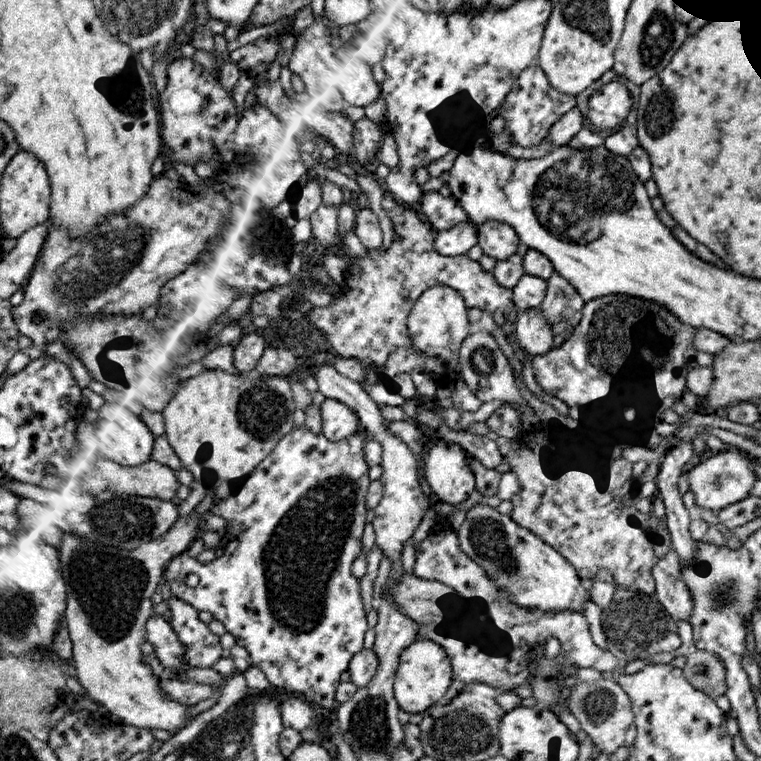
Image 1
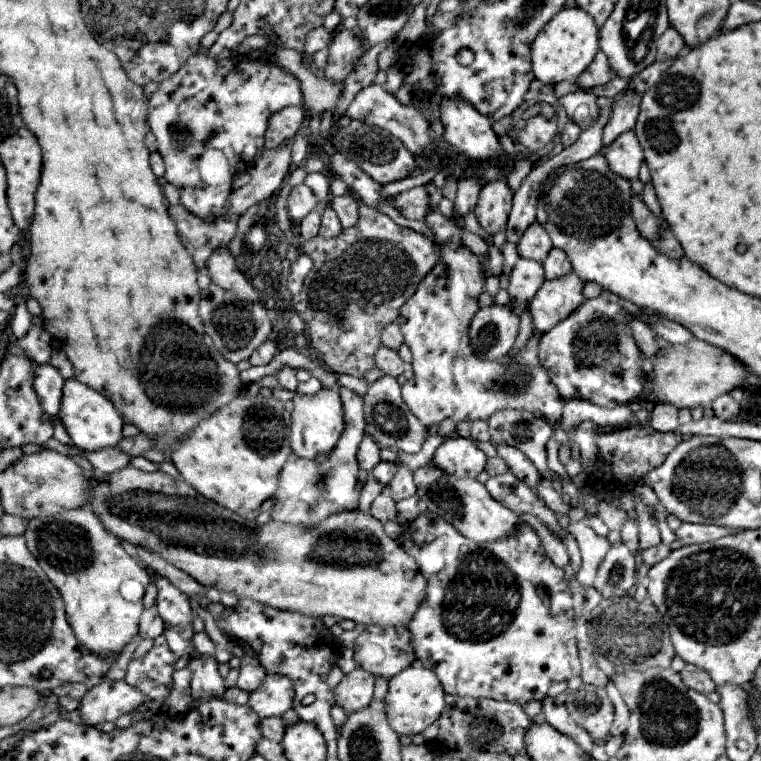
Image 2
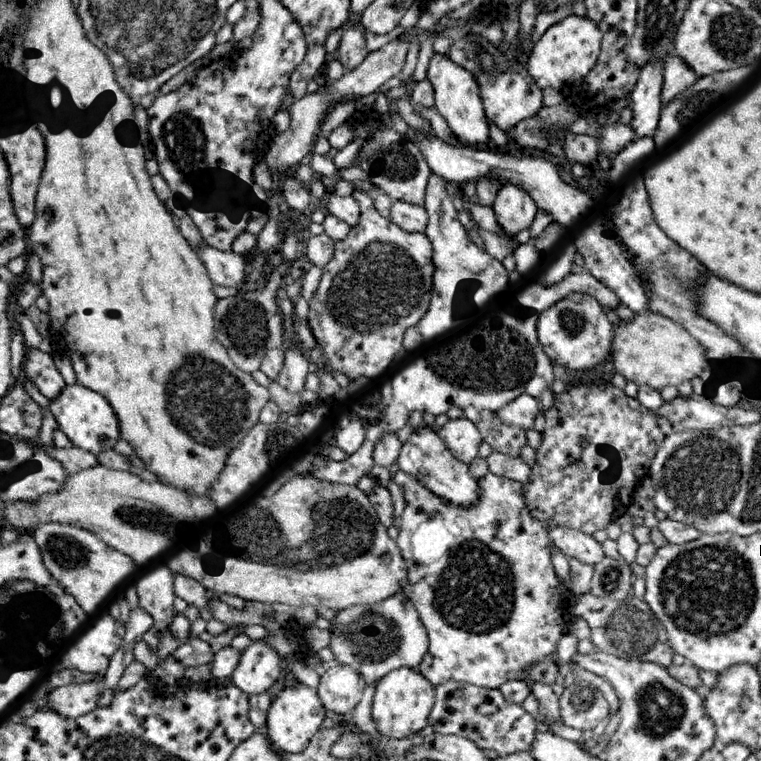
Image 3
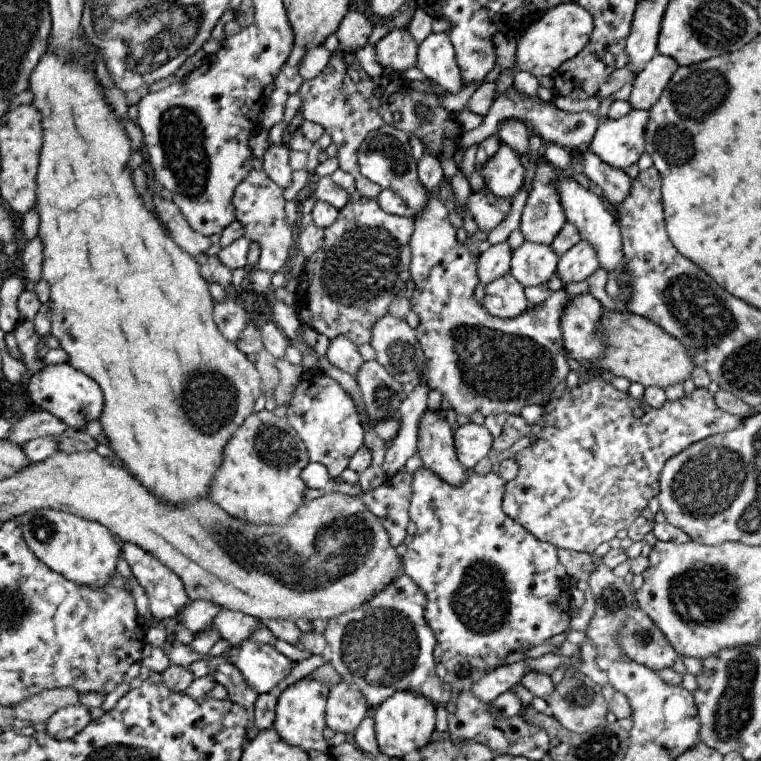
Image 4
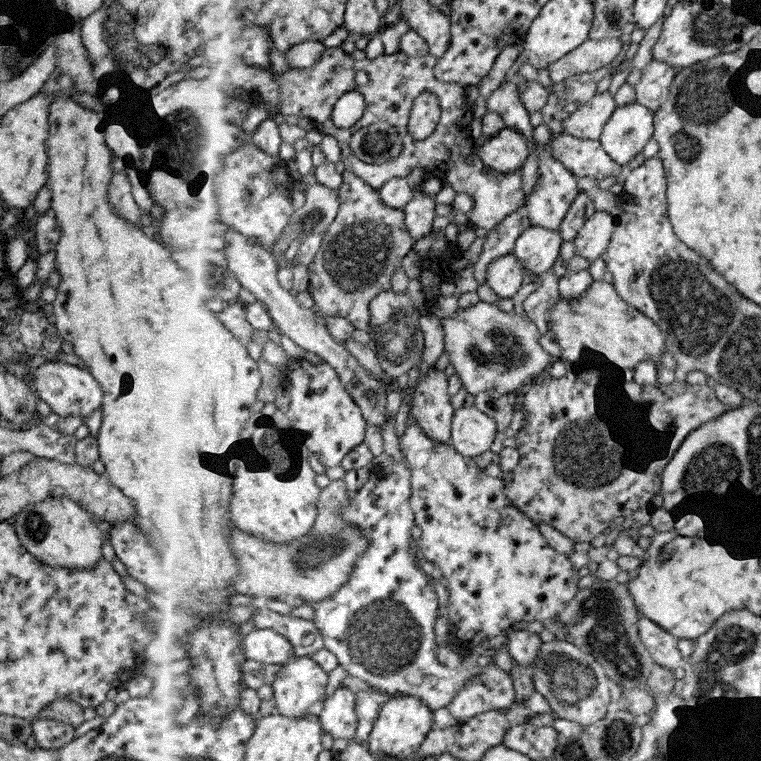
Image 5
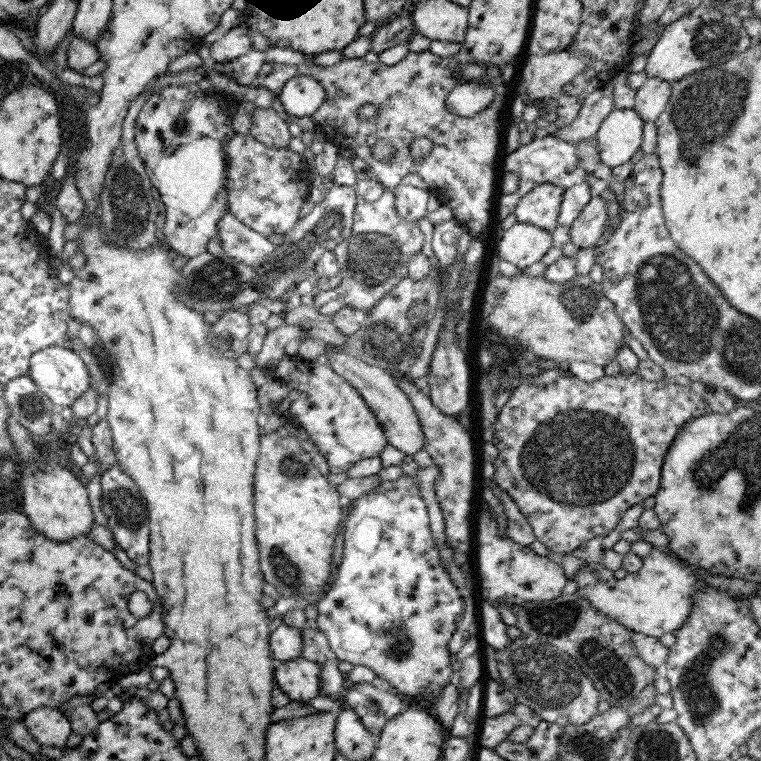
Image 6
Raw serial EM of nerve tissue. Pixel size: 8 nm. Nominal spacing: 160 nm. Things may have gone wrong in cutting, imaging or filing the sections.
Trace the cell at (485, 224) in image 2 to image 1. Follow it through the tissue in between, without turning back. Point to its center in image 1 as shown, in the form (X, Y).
(497, 241)

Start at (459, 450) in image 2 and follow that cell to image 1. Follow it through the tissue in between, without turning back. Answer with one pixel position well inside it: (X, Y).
(448, 473)

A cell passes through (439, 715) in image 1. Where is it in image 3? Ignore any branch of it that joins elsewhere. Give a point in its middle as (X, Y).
(481, 715)

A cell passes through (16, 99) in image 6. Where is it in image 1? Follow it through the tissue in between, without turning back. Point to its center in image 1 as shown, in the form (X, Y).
(24, 193)

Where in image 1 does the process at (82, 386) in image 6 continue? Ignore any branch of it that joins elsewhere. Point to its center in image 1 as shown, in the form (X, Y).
(122, 436)

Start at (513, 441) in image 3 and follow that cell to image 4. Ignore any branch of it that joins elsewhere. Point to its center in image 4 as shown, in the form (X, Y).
(506, 430)

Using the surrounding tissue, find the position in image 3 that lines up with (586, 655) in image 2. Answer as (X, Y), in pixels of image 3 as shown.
(583, 652)

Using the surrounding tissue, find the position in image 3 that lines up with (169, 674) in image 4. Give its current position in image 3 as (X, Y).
(156, 659)

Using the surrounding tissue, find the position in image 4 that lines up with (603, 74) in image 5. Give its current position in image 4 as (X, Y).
(603, 80)

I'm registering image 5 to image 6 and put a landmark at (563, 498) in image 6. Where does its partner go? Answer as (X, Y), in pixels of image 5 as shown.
(576, 493)

